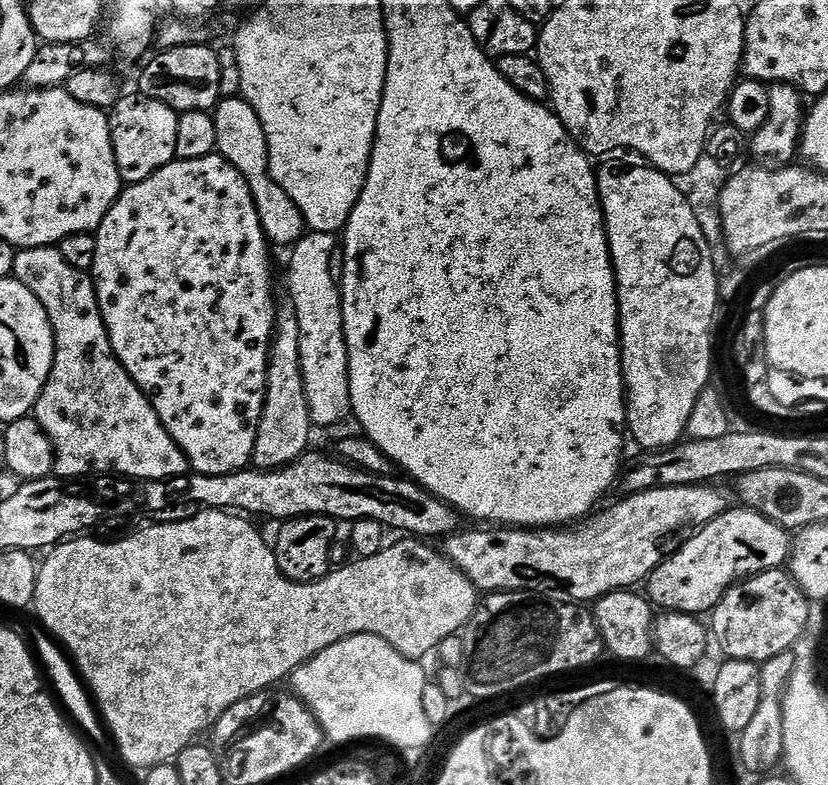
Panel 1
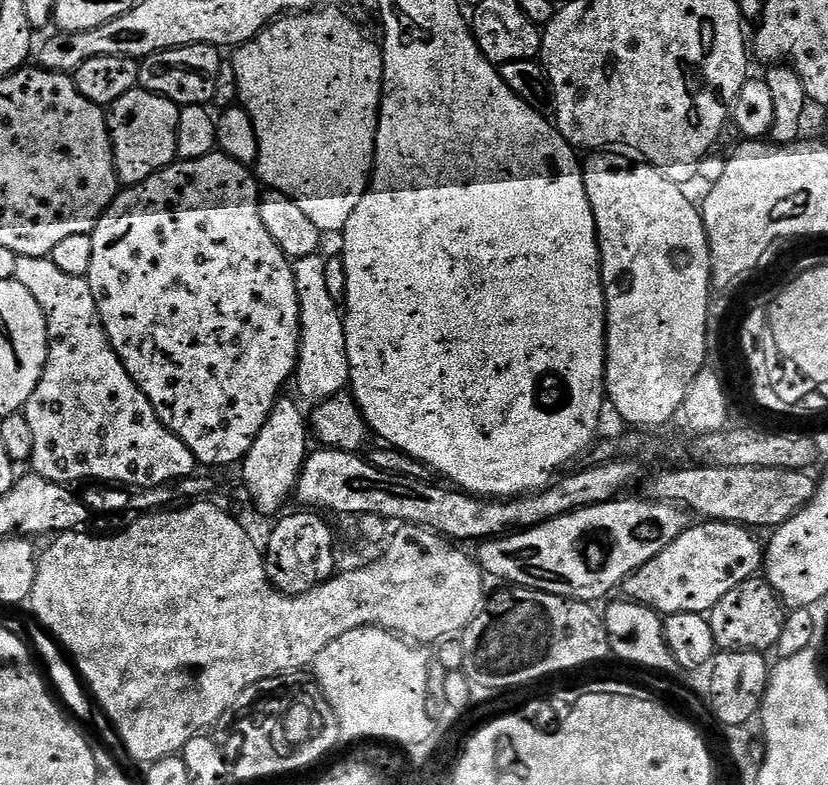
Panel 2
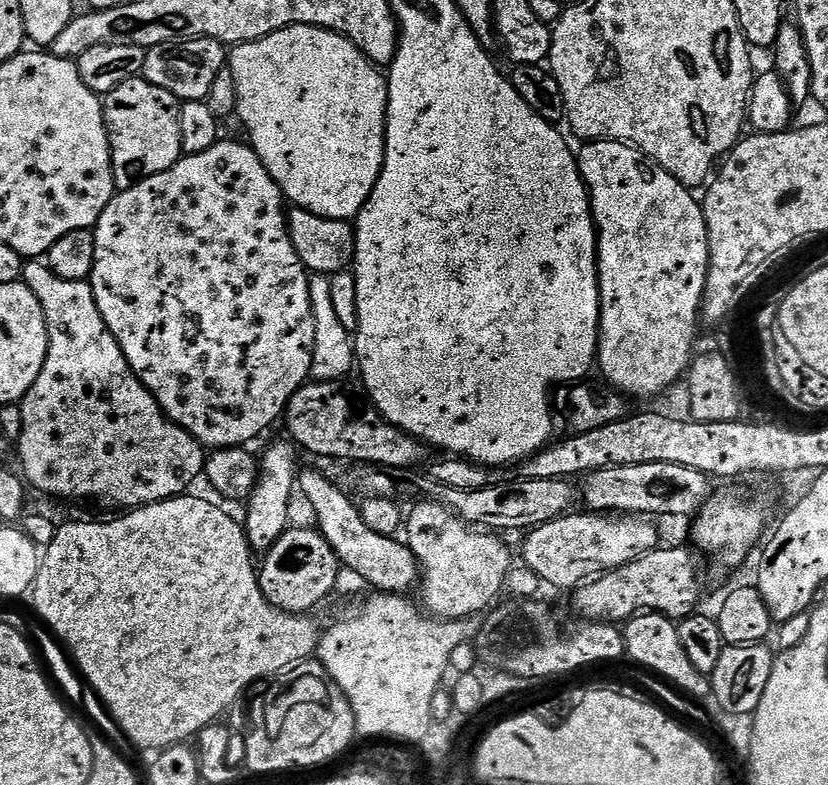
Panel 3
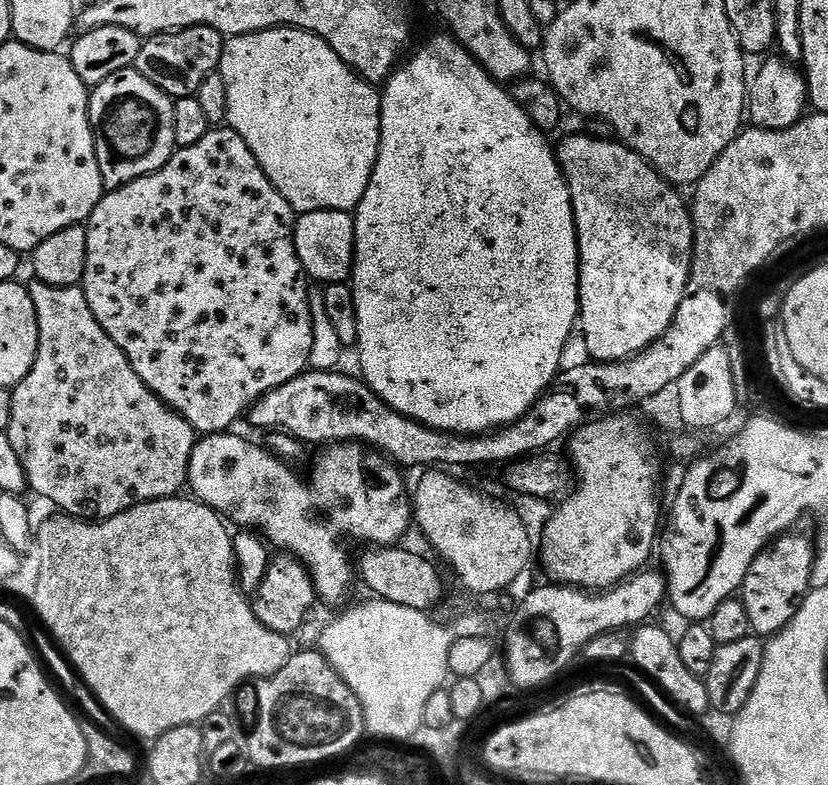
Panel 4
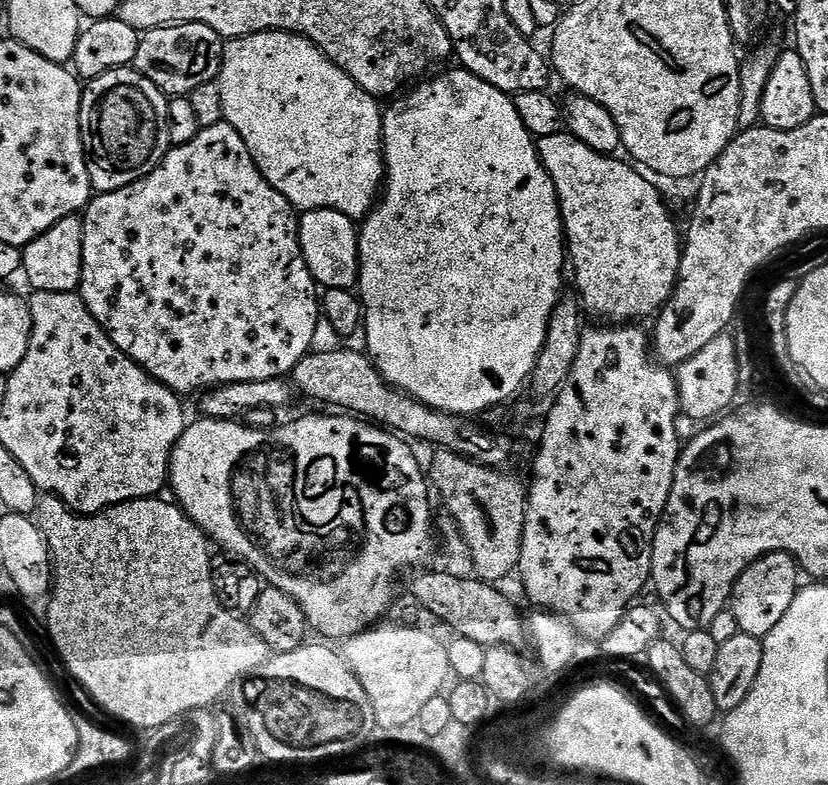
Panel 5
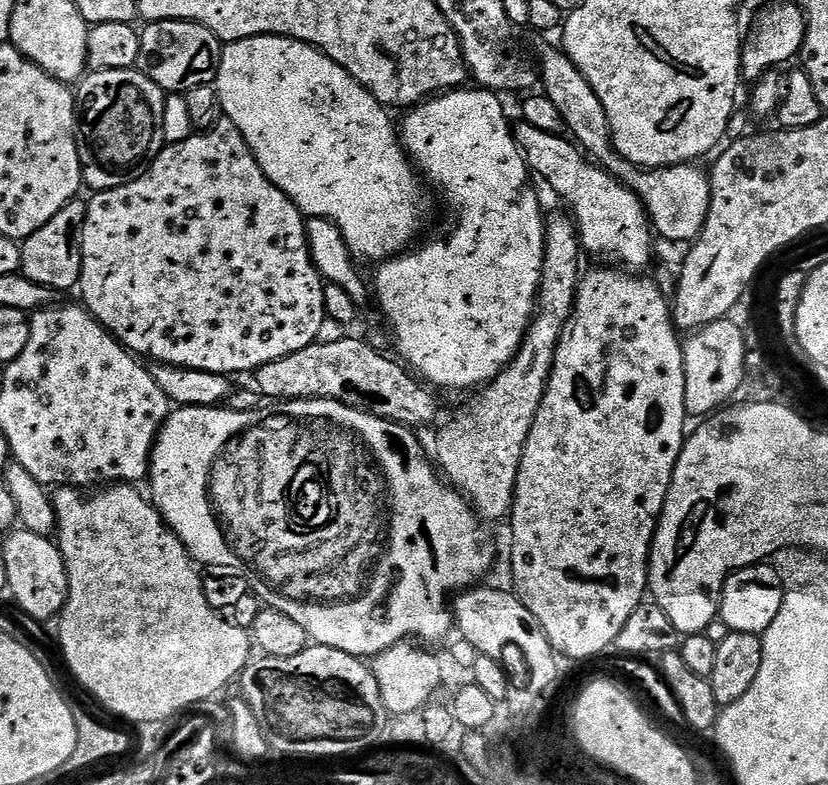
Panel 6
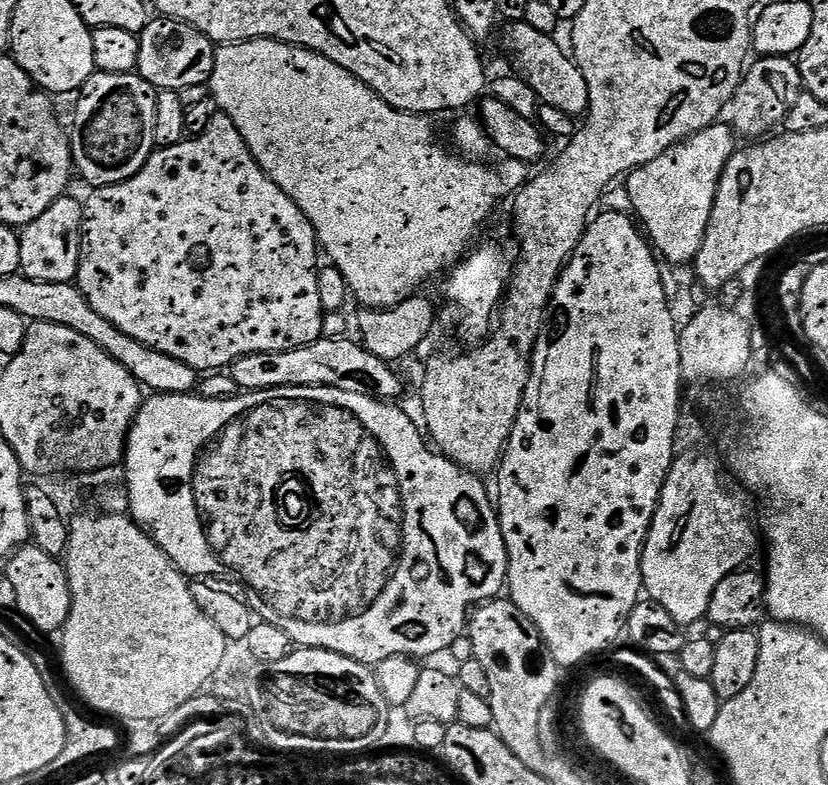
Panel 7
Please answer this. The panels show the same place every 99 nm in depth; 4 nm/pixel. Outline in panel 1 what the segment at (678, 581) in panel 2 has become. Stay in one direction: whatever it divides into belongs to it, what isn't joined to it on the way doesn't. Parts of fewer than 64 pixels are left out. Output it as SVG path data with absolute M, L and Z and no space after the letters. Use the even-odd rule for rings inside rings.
M732 506L655 568L646 581L646 596L657 609L665 612L703 617L741 580L769 572L771 568L783 569L789 560L789 529L751 508Z

